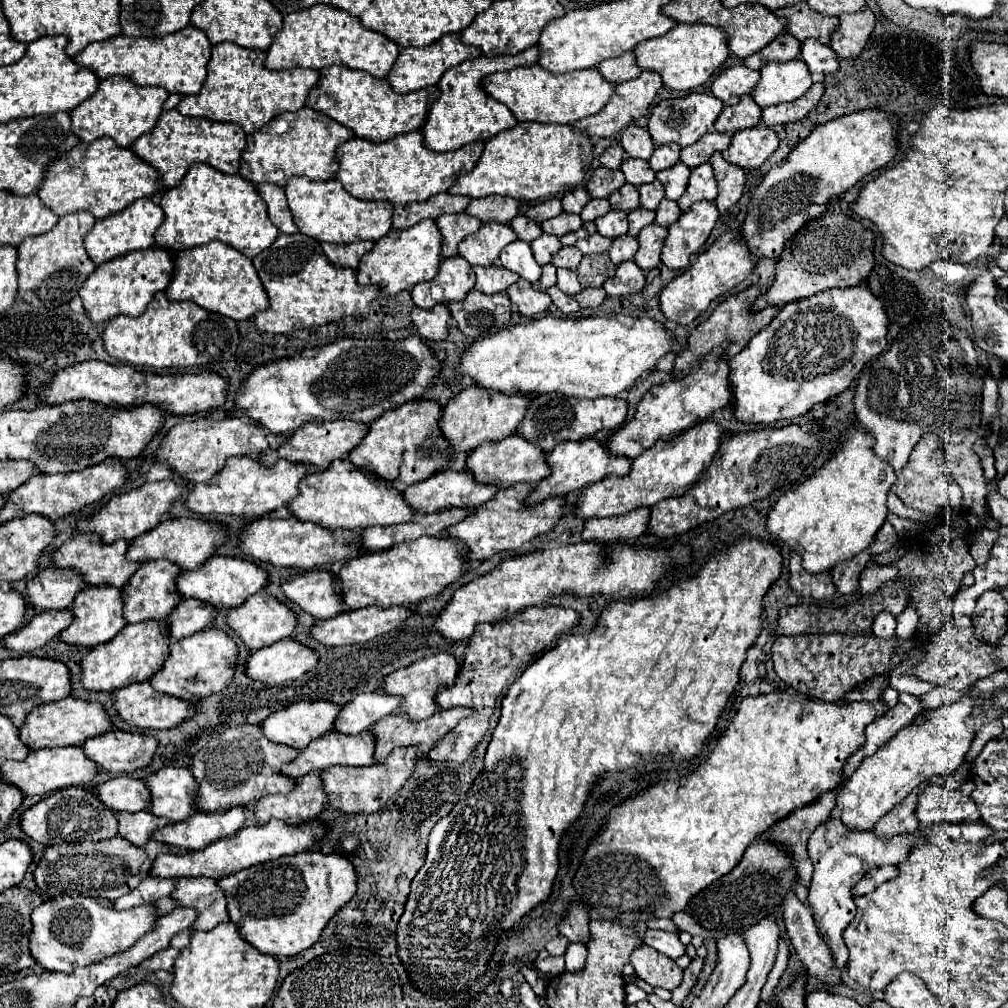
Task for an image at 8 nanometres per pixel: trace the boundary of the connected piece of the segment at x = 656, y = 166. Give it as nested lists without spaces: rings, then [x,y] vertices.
[[[668,143],[668,145],[656,147],[656,151],[652,153],[652,157],[650,157],[648,163],[650,163],[650,167],[654,171],[662,171],[662,169],[672,167],[678,159],[680,159],[680,145]]]

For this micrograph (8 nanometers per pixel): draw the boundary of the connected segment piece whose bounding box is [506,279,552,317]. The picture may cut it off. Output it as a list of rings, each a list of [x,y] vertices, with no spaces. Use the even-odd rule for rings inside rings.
[[[518,279],[512,287],[508,287],[506,293],[508,293],[510,301],[516,303],[520,313],[526,317],[534,317],[534,315],[544,313],[552,303],[548,293],[536,291],[526,279]]]

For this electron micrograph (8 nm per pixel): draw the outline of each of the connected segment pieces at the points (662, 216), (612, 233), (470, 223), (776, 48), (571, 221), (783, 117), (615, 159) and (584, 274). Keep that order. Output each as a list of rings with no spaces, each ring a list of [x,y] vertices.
[[[662,199],[658,209],[656,209],[656,223],[662,225],[662,227],[668,227],[672,221],[676,221],[678,217],[682,215],[680,207],[676,201],[668,201],[668,199]]]
[[[610,211],[594,221],[596,231],[608,239],[616,239],[628,231],[628,213],[626,211]]]
[[[458,213],[458,215],[440,215],[440,219],[436,219],[436,225],[442,235],[442,259],[446,259],[458,255],[458,243],[466,235],[476,233],[482,227],[482,221],[468,213]]]
[[[782,33],[780,37],[776,37],[774,41],[770,41],[758,53],[752,53],[750,57],[746,57],[744,65],[758,71],[768,61],[792,61],[792,59],[798,57],[798,53],[800,53],[800,41],[794,39],[788,33]]]
[[[562,213],[562,215],[556,217],[556,219],[548,219],[548,221],[544,221],[540,227],[542,227],[544,233],[550,233],[550,235],[556,235],[556,237],[562,237],[562,235],[566,235],[566,233],[578,231],[578,229],[582,227],[582,219],[580,219],[580,215]]]
[[[814,83],[800,99],[796,99],[792,103],[778,103],[778,105],[762,109],[762,121],[768,127],[790,123],[790,121],[800,121],[820,101],[822,93],[824,93],[824,85]]]
[[[610,145],[602,155],[600,155],[600,163],[608,169],[618,169],[624,161],[624,149],[622,145]]]
[[[598,253],[592,257],[584,257],[576,273],[582,287],[602,287],[602,283],[610,279],[614,271],[616,265],[610,261],[608,253]]]

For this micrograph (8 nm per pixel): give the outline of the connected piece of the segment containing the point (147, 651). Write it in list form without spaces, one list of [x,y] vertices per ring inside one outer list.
[[[144,621],[126,625],[112,641],[104,645],[96,645],[90,653],[84,655],[80,663],[80,683],[88,691],[116,691],[130,683],[142,683],[148,675],[156,673],[166,655],[168,655],[168,639],[160,633],[162,621]]]

